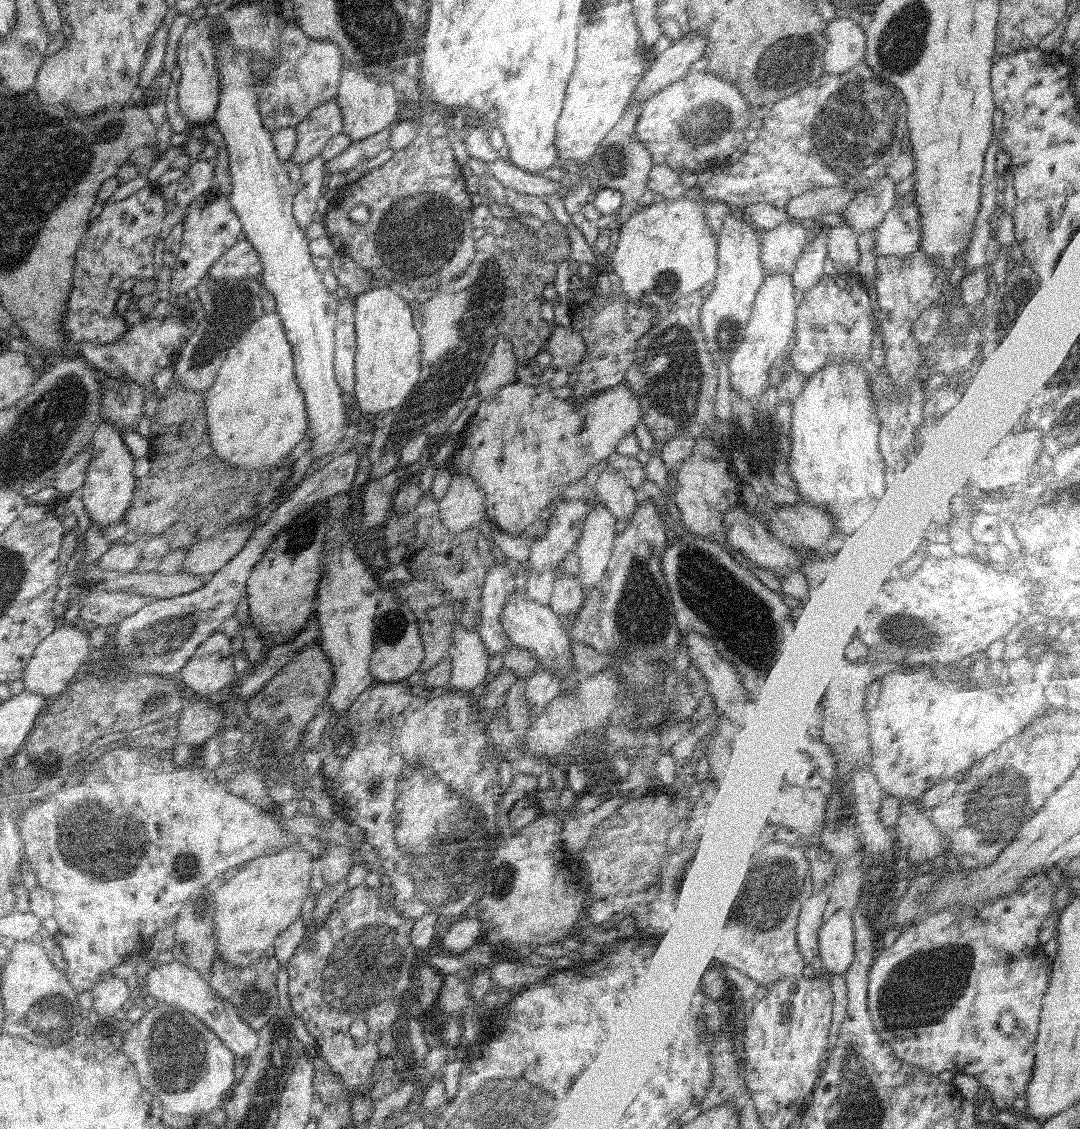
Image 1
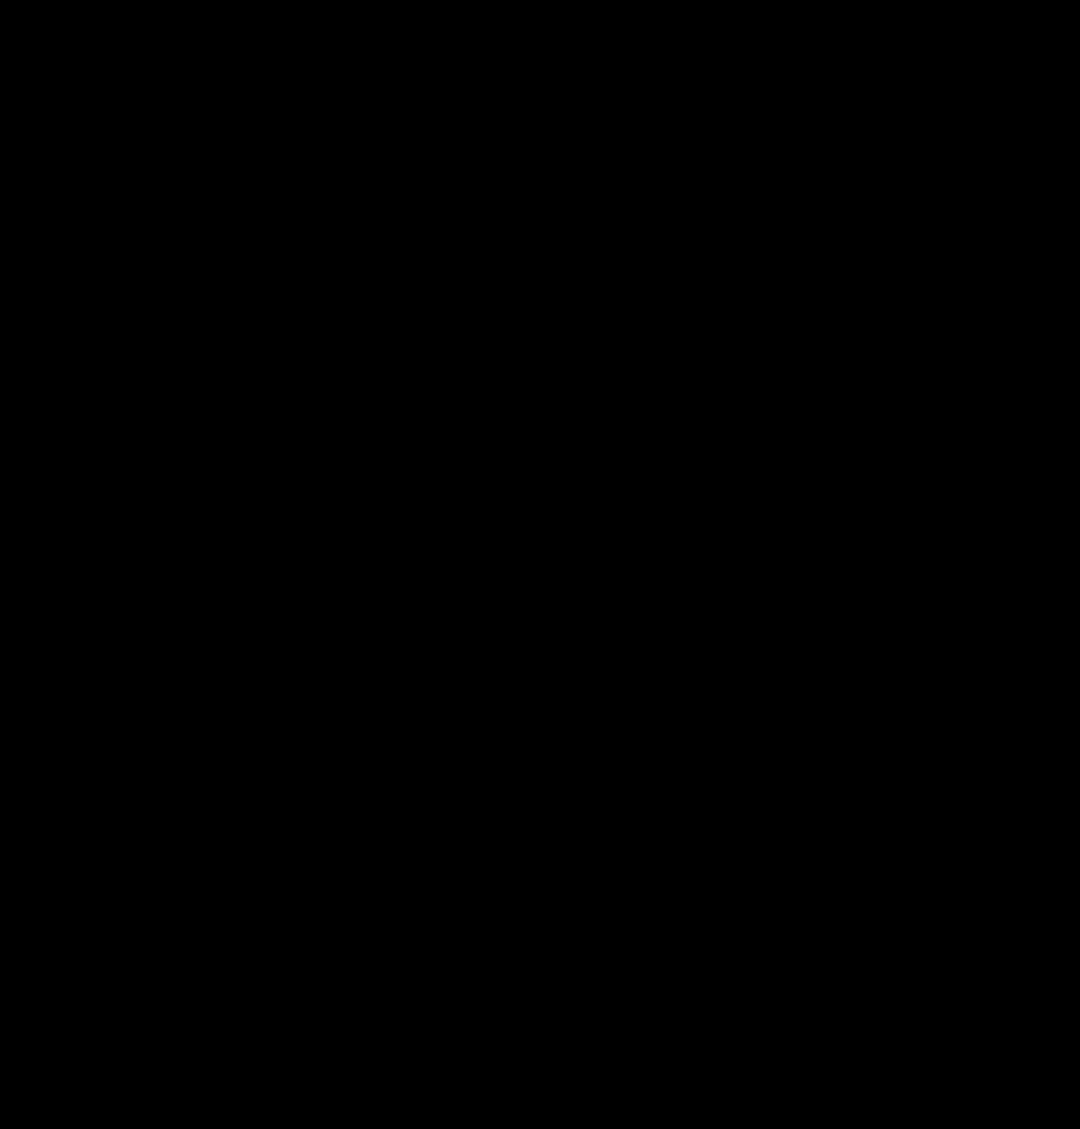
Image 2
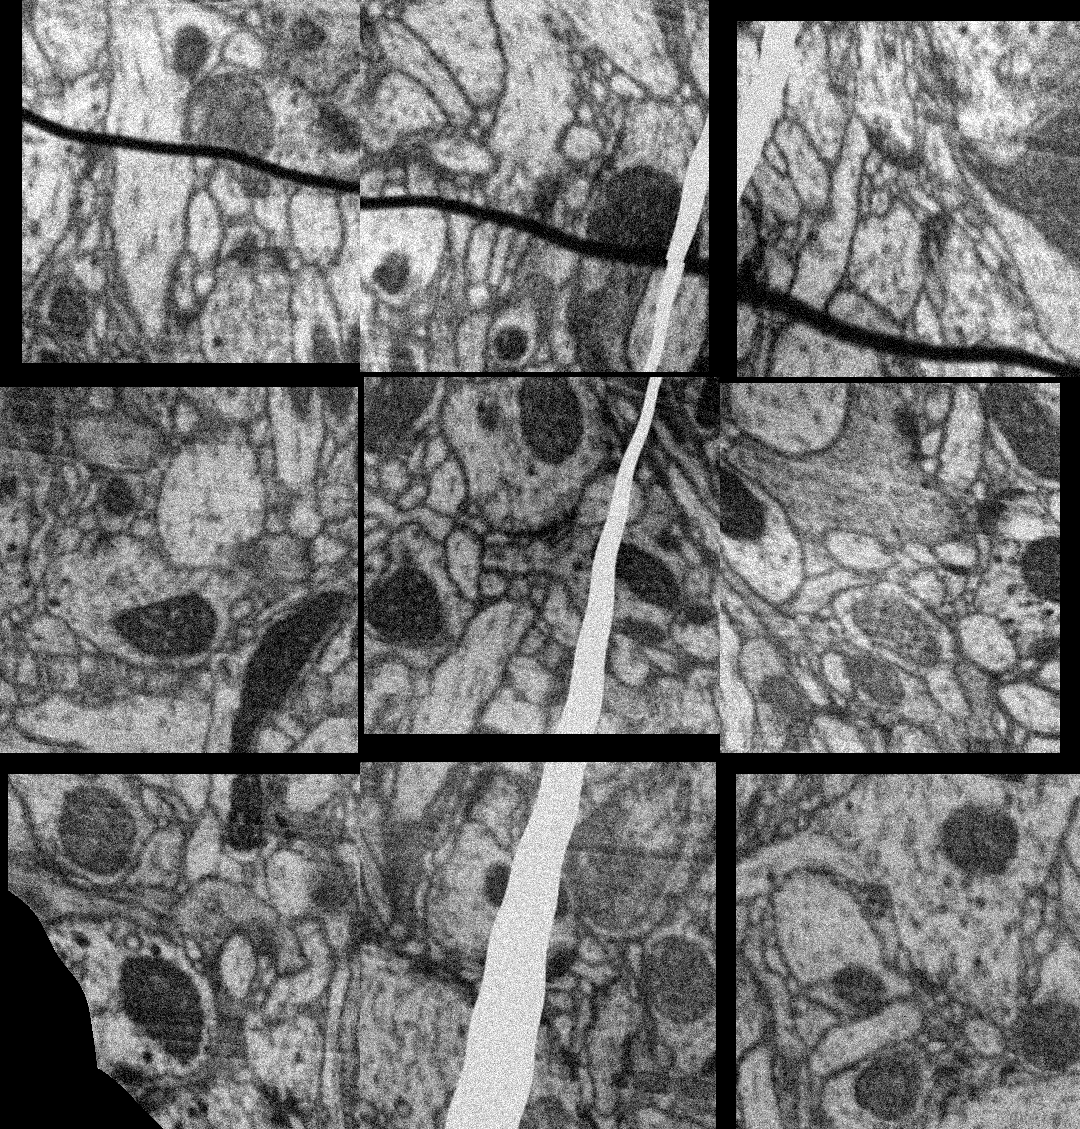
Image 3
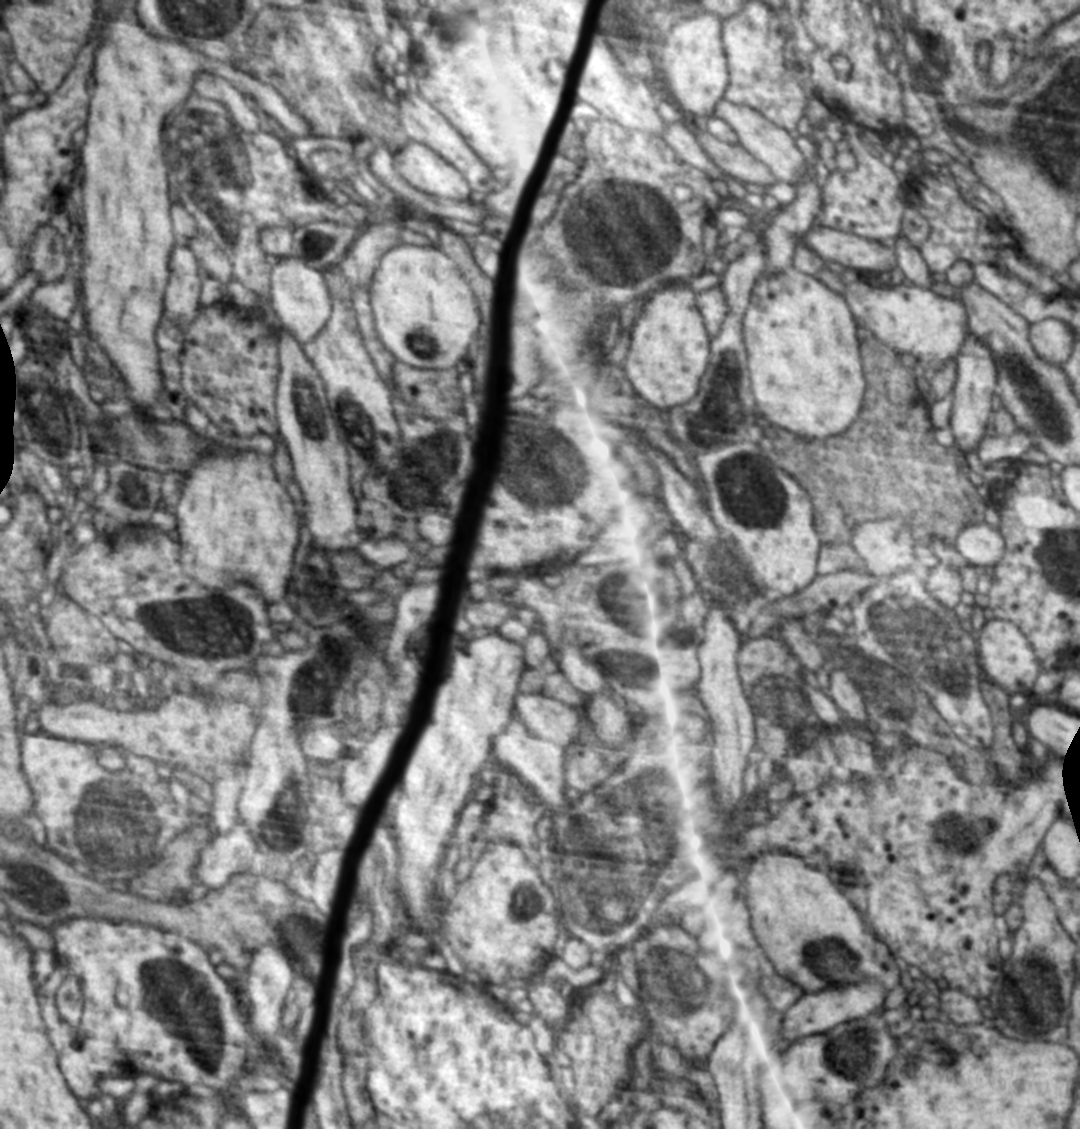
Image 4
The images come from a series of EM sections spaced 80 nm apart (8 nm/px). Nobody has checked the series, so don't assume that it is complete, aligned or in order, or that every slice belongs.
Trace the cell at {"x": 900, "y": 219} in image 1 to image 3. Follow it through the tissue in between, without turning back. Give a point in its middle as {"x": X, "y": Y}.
{"x": 205, "y": 238}

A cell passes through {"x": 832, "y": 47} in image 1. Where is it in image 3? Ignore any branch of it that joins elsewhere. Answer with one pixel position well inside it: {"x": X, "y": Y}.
{"x": 241, "y": 46}

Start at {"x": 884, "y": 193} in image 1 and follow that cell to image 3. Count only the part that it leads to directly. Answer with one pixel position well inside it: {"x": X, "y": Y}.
{"x": 221, "y": 181}

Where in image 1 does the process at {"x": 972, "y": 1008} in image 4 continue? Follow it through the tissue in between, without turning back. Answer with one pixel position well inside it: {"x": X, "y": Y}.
{"x": 109, "y": 993}

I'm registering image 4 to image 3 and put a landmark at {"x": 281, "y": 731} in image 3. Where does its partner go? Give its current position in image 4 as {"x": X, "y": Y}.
{"x": 339, "y": 739}

